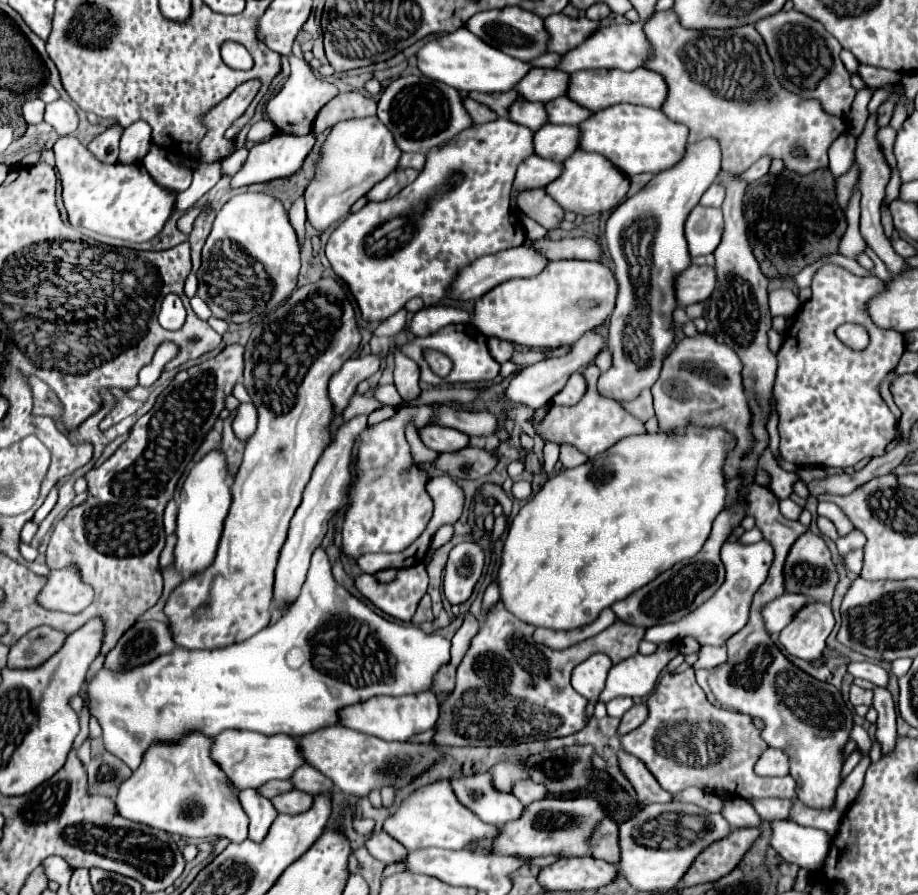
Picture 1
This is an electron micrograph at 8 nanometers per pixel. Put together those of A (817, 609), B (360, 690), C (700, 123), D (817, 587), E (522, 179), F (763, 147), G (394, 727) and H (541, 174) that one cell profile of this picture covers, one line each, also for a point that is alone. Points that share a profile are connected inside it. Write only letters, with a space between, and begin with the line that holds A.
A
B
C F
D
E H
G

